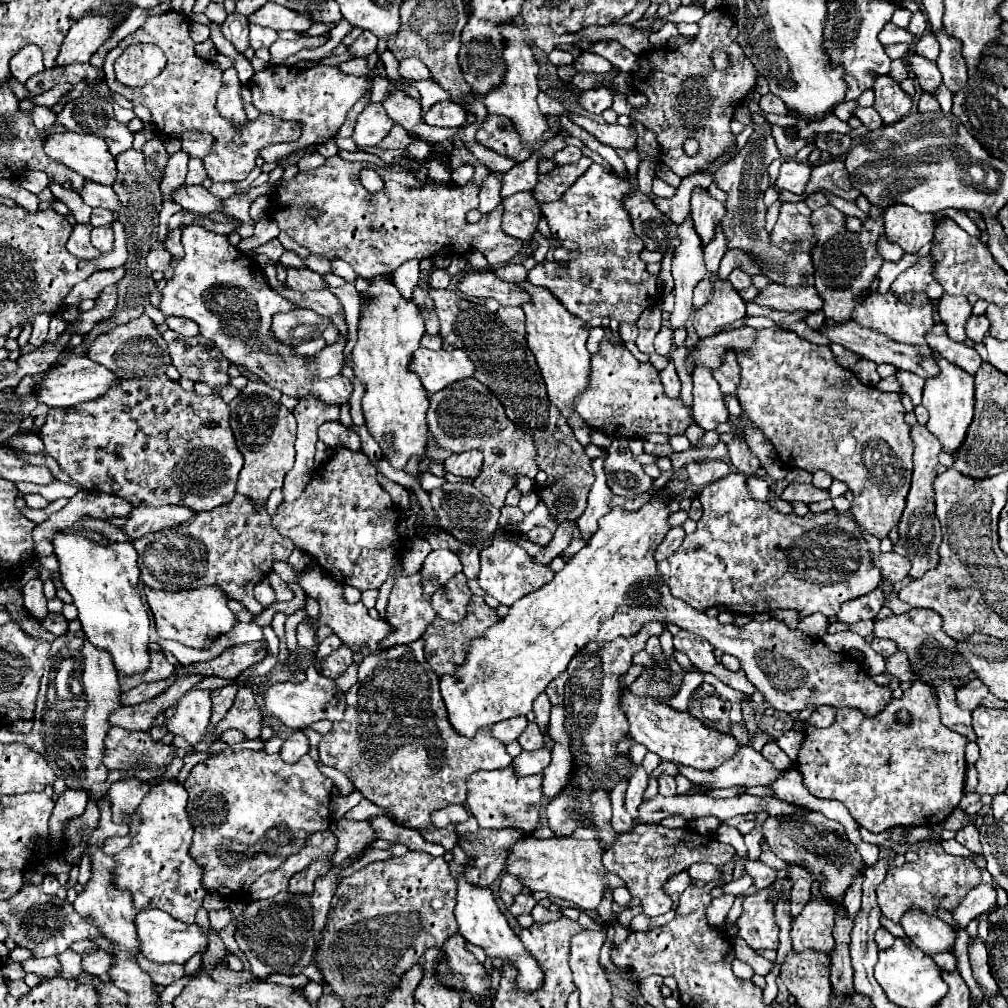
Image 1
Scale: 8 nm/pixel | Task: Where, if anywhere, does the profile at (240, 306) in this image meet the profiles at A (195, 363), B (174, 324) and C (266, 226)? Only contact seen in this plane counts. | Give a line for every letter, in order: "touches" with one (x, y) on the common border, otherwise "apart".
A: touches (216, 346)
B: touches (188, 318)
C: touches (239, 250)

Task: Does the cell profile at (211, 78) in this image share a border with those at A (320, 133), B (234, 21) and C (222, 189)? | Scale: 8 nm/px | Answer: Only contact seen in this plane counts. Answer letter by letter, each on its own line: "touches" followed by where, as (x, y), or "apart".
A: touches (286, 120)
B: apart
C: touches (224, 181)

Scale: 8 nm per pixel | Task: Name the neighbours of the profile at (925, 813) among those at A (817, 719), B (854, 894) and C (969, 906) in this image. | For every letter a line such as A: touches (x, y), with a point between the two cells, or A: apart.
A: touches (828, 725)
B: apart
C: apart

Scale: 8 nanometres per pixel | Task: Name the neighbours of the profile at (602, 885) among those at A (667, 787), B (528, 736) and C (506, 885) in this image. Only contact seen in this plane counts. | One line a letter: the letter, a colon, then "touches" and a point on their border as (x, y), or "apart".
A: apart
B: apart
C: touches (516, 878)

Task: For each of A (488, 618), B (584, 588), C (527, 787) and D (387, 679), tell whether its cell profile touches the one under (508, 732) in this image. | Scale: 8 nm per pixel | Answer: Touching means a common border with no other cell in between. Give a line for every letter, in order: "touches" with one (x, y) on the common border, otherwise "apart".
A: apart
B: touches (507, 719)
C: apart
D: touches (496, 737)

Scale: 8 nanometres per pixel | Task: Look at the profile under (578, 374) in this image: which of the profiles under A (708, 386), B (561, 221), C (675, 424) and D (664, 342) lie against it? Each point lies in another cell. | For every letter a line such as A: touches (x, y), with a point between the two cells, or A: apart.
A: apart
B: touches (558, 300)
C: touches (583, 392)
D: apart

